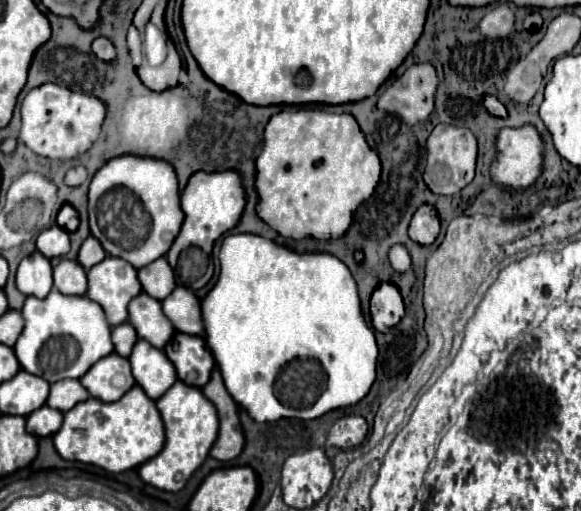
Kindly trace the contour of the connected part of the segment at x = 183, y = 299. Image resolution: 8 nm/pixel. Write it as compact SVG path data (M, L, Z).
M177 286L165 300L163 312L173 322L175 330L185 334L203 334L203 318L201 318L201 302L199 298L185 286Z

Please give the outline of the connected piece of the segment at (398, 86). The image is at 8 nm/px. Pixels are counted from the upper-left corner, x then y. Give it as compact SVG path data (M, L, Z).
M413 64L381 96L377 106L387 112L401 112L407 124L417 124L433 110L437 72L431 64Z

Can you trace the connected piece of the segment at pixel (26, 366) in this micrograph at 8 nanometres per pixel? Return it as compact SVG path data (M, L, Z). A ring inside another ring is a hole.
M53 288L43 300L29 296L21 314L25 318L25 328L15 344L17 360L23 370L51 384L63 378L81 378L97 360L113 352L111 326L105 320L105 312L87 296L65 296Z

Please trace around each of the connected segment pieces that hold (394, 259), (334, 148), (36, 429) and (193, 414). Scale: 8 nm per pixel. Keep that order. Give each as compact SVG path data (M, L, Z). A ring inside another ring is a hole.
M403 244L391 246L391 250L389 250L389 264L399 274L403 274L403 272L407 272L411 268L411 256L409 256L409 252L407 252L407 248Z
M283 110L265 126L265 146L257 162L257 190L261 196L259 216L287 238L339 238L347 232L355 208L365 202L377 186L381 162L365 144L357 120L351 114L323 110Z
M47 404L27 416L27 432L33 436L51 436L63 424L63 412L49 408Z
M177 380L173 384L173 388L169 388L169 392L165 392L165 396L161 396L155 404L165 422L167 442L157 456L153 456L151 460L147 460L145 464L139 466L139 476L147 484L151 484L159 490L179 492L187 484L187 480L193 476L193 472L205 462L205 458L217 438L217 430L219 430L217 410L205 398L201 388L187 386L181 380Z

